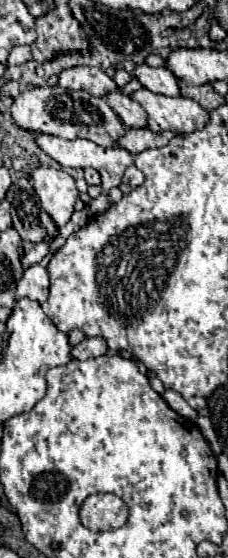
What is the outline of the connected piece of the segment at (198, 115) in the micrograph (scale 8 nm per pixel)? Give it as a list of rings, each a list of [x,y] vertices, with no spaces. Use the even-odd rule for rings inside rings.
[[[140,88],[132,94],[132,100],[144,106],[148,112],[148,128],[156,132],[174,130],[178,134],[190,134],[202,130],[208,122],[208,112],[192,98],[170,98]]]

